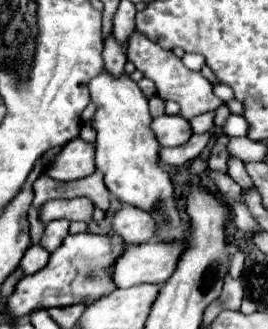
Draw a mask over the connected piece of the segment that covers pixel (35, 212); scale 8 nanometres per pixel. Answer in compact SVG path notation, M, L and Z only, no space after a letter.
M32 208L30 210L30 236L32 236L32 242L34 244L40 244L40 238L44 234L44 222L40 222L40 210L38 208Z

